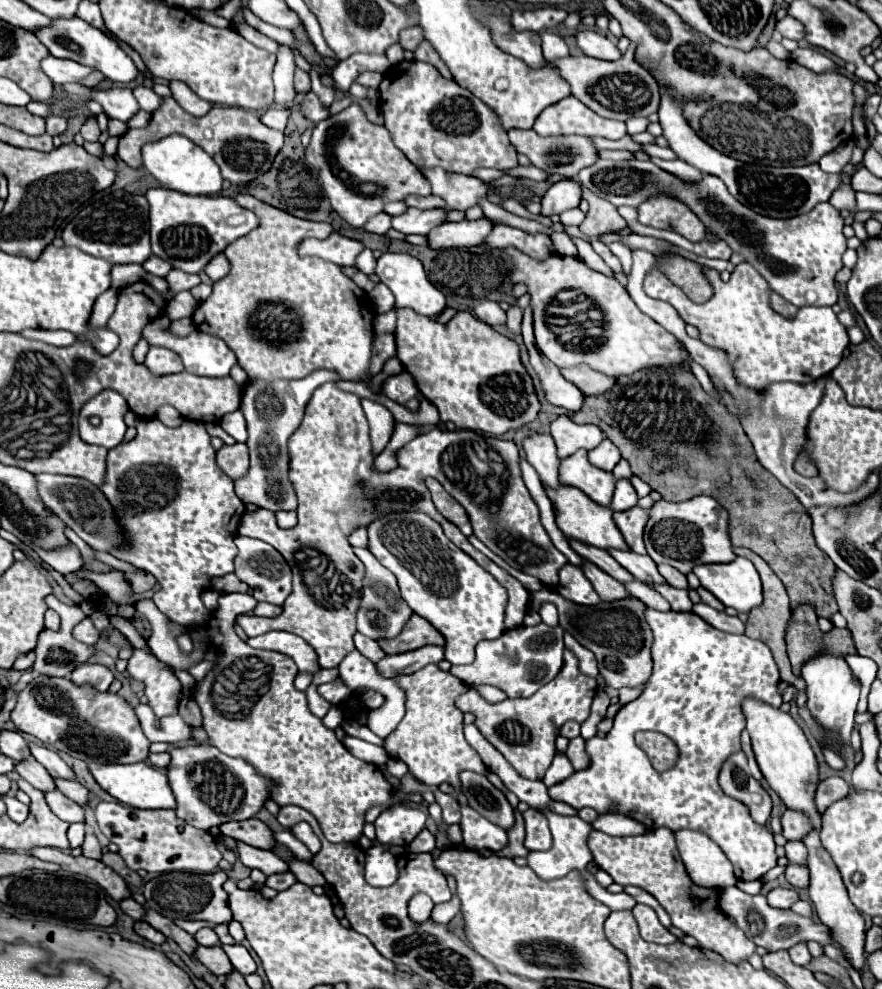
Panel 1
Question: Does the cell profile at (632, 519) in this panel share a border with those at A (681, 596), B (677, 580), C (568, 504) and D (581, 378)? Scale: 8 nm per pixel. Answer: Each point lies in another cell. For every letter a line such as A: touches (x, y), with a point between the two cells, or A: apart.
A: apart
B: apart
C: touches (619, 530)
D: apart

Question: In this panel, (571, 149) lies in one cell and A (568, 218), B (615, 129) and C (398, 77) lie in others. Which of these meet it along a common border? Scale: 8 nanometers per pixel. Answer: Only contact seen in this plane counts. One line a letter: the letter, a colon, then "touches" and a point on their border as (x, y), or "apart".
A: apart
B: touches (558, 135)
C: touches (512, 143)

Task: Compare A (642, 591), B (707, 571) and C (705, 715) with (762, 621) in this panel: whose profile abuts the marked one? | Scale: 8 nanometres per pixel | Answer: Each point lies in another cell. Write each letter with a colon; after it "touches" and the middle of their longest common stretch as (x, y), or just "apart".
A: apart
B: touches (759, 577)
C: touches (769, 649)

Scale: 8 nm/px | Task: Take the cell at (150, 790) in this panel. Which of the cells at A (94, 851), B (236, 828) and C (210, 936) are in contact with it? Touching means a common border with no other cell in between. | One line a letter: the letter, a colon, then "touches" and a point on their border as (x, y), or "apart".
A: apart
B: apart
C: apart

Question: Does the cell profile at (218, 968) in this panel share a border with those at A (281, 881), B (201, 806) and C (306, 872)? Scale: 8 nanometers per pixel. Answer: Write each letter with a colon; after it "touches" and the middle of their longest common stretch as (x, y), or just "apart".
A: apart
B: apart
C: apart

